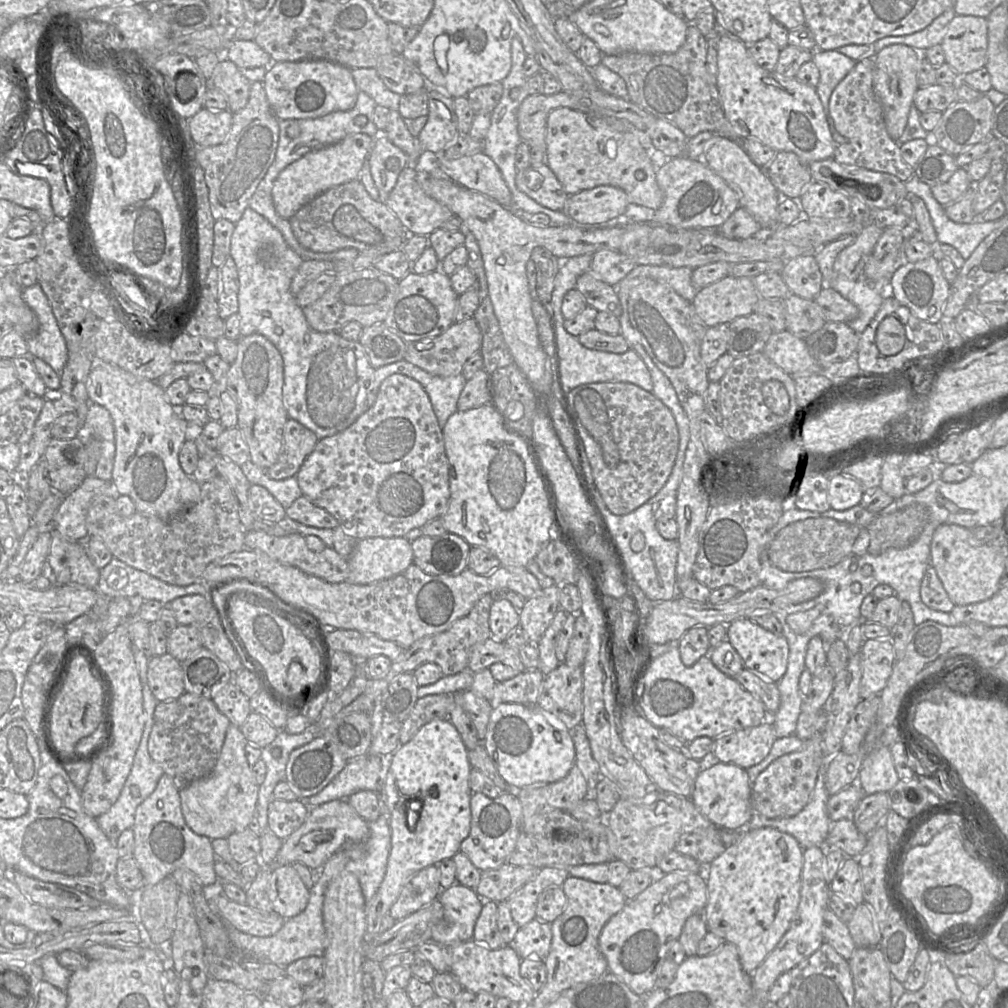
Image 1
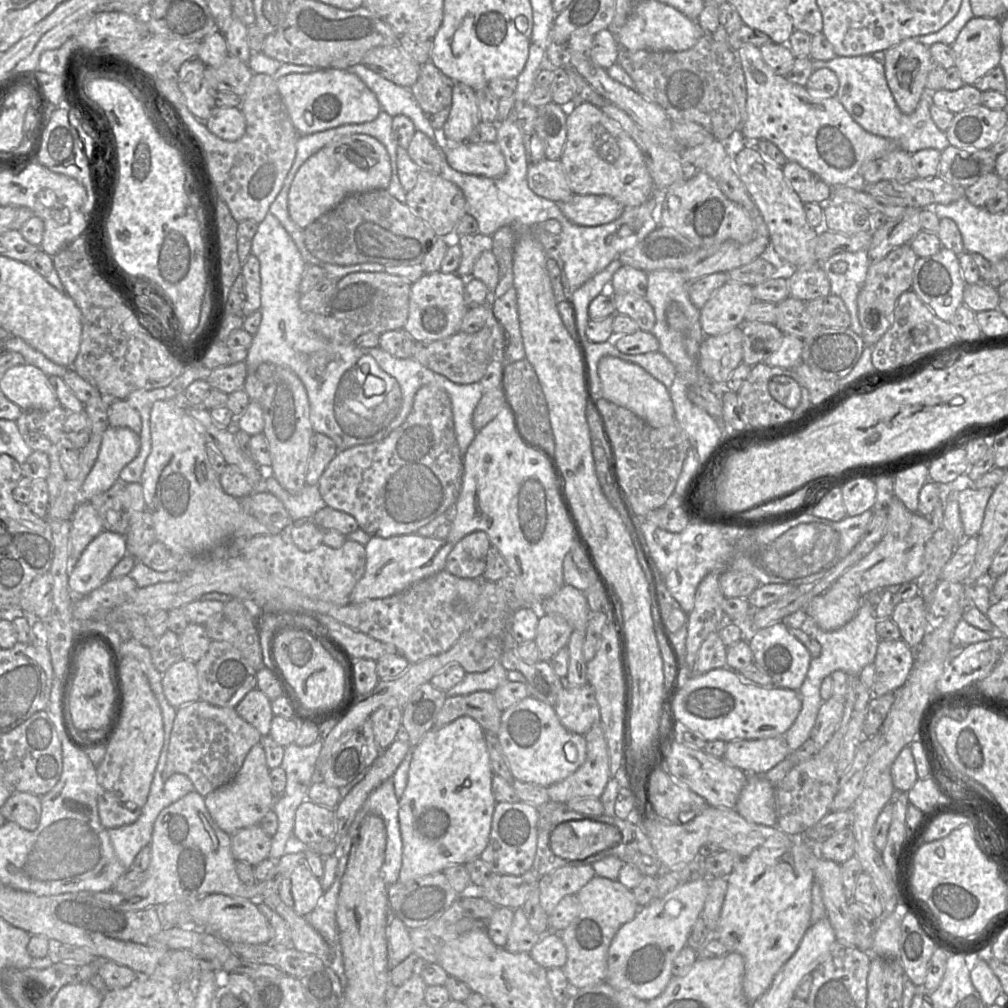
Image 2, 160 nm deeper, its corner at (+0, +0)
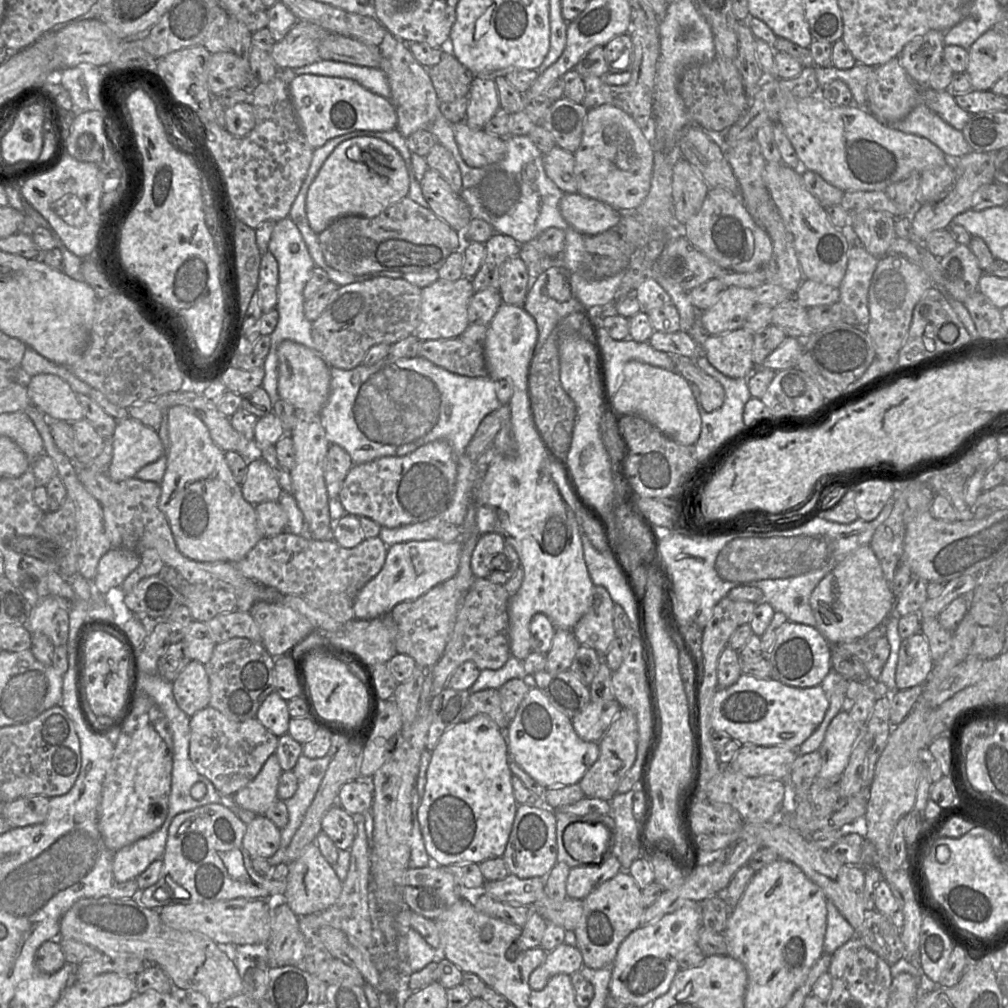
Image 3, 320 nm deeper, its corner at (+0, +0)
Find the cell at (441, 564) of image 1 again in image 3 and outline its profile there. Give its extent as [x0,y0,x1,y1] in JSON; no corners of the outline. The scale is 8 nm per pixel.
[471,532,507,578]

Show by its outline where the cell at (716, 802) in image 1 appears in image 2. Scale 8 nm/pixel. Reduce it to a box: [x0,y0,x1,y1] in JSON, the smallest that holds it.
[735,775,777,826]

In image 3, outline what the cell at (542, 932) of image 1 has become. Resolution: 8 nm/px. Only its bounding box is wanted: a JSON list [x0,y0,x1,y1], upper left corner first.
[529,943,584,990]

